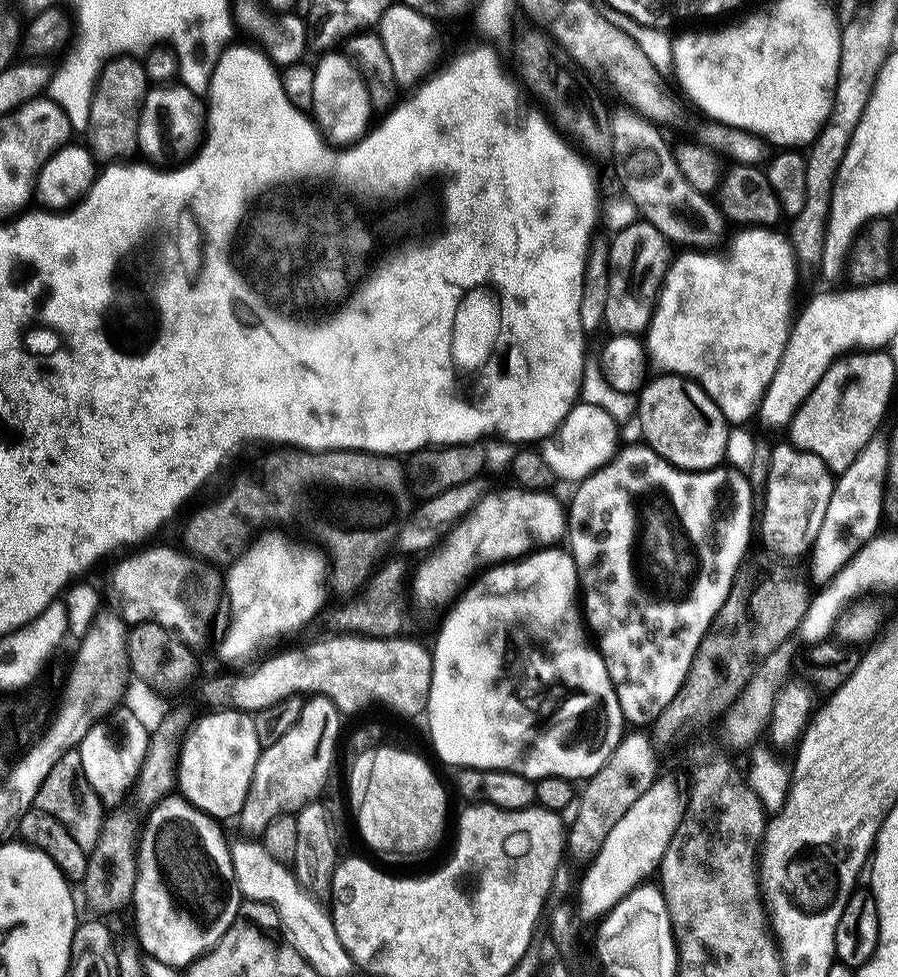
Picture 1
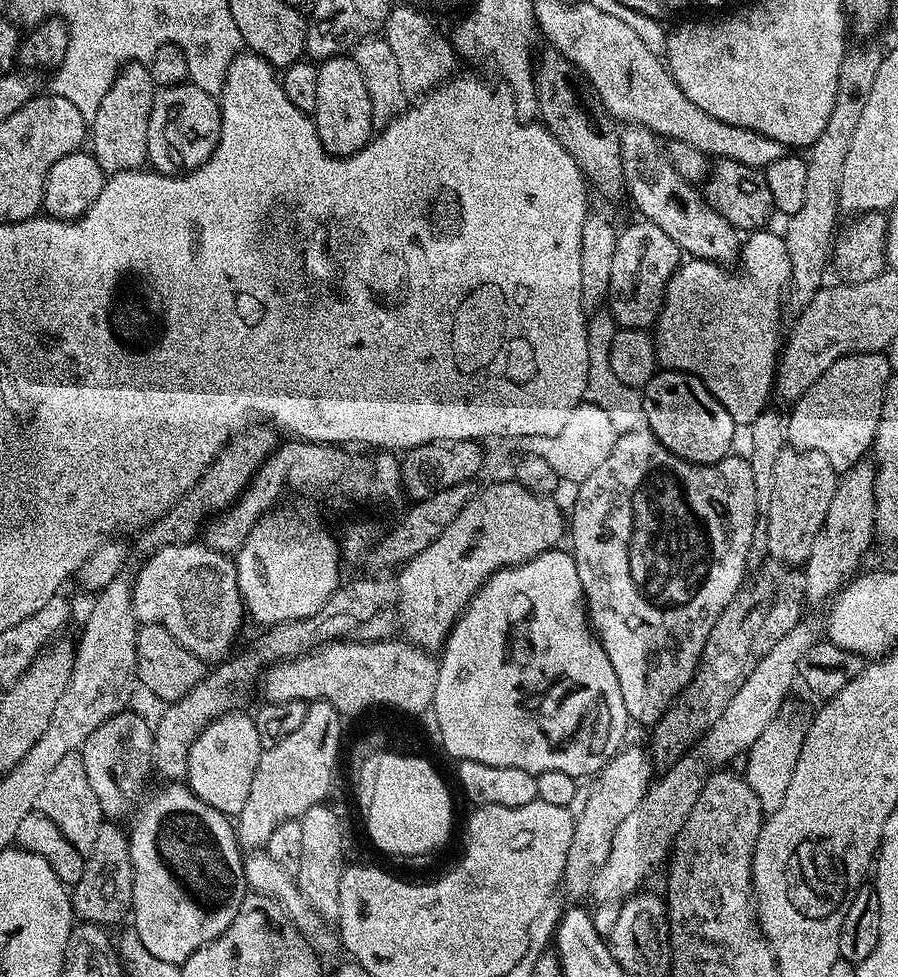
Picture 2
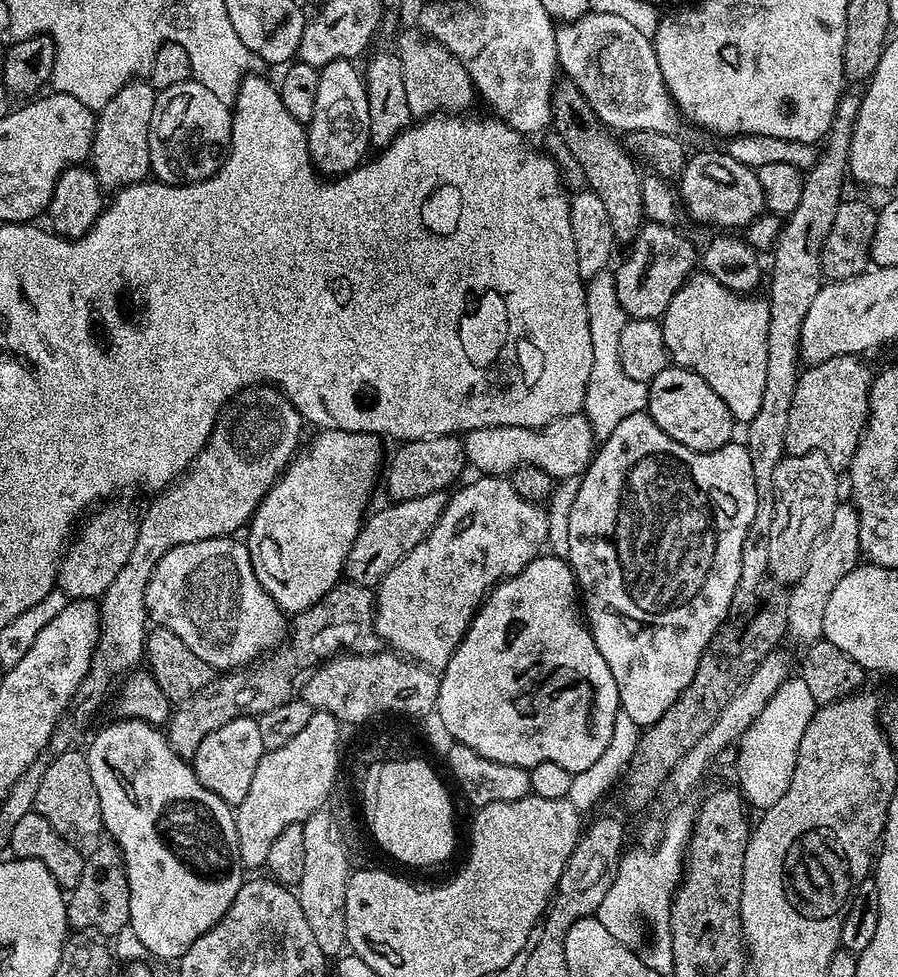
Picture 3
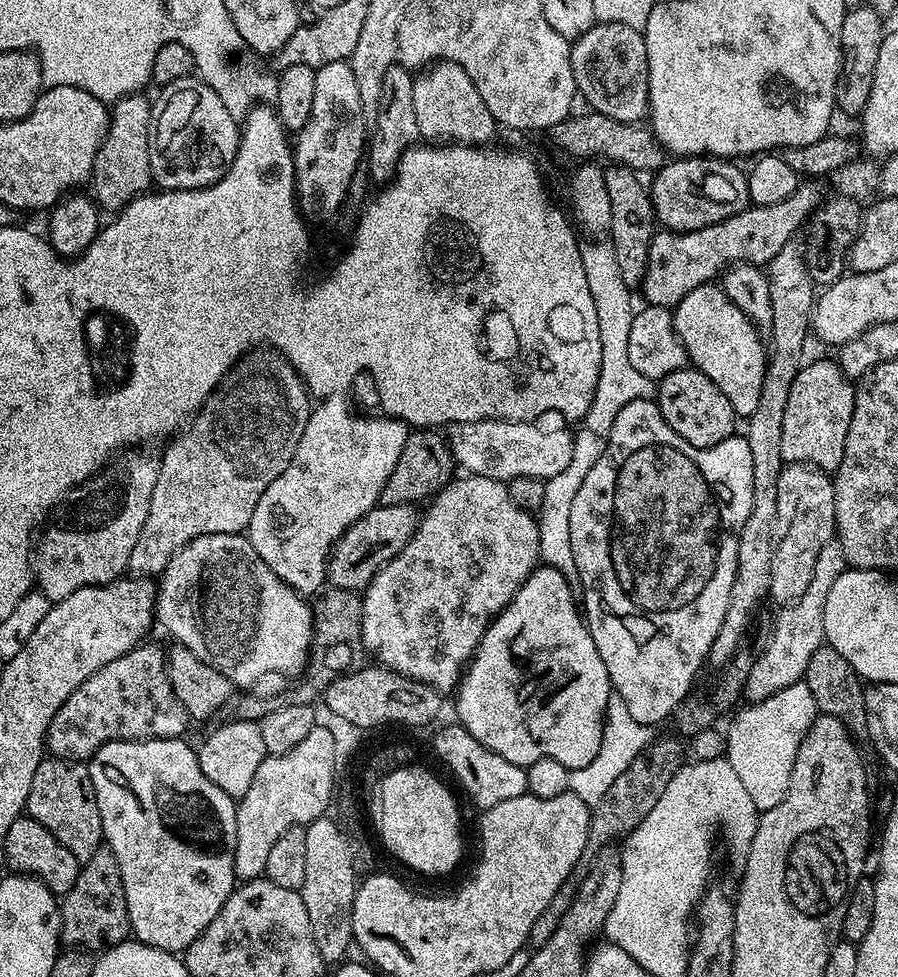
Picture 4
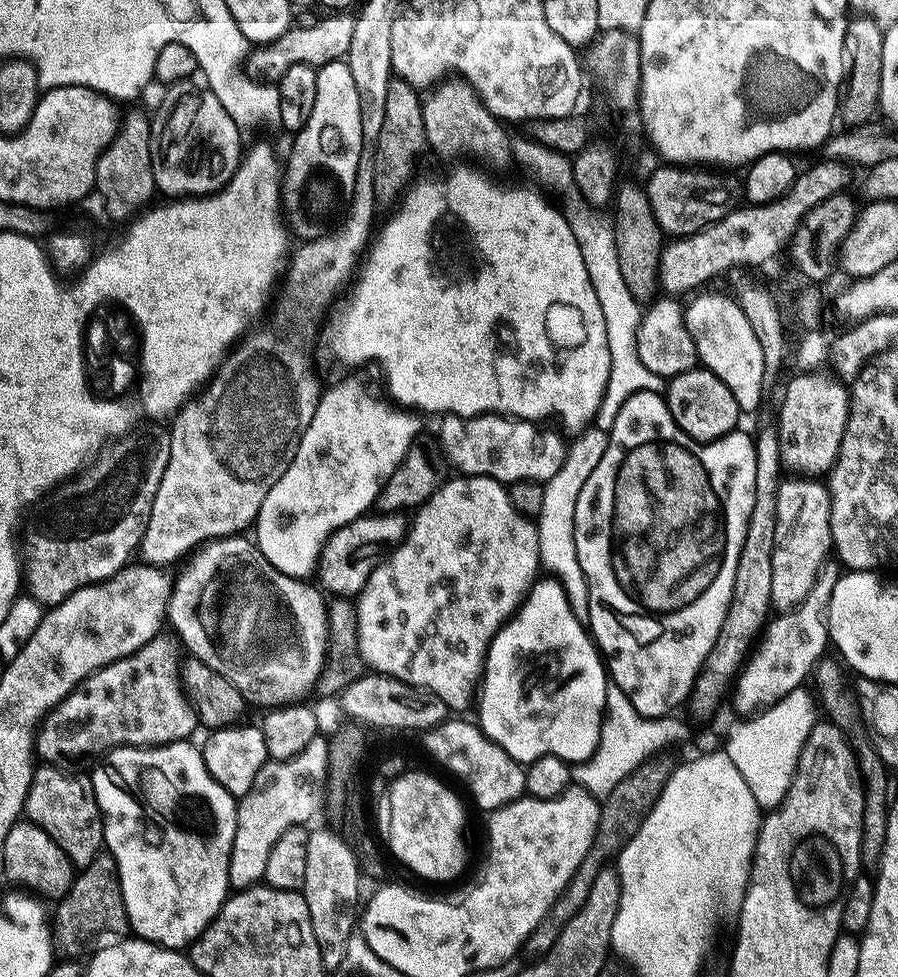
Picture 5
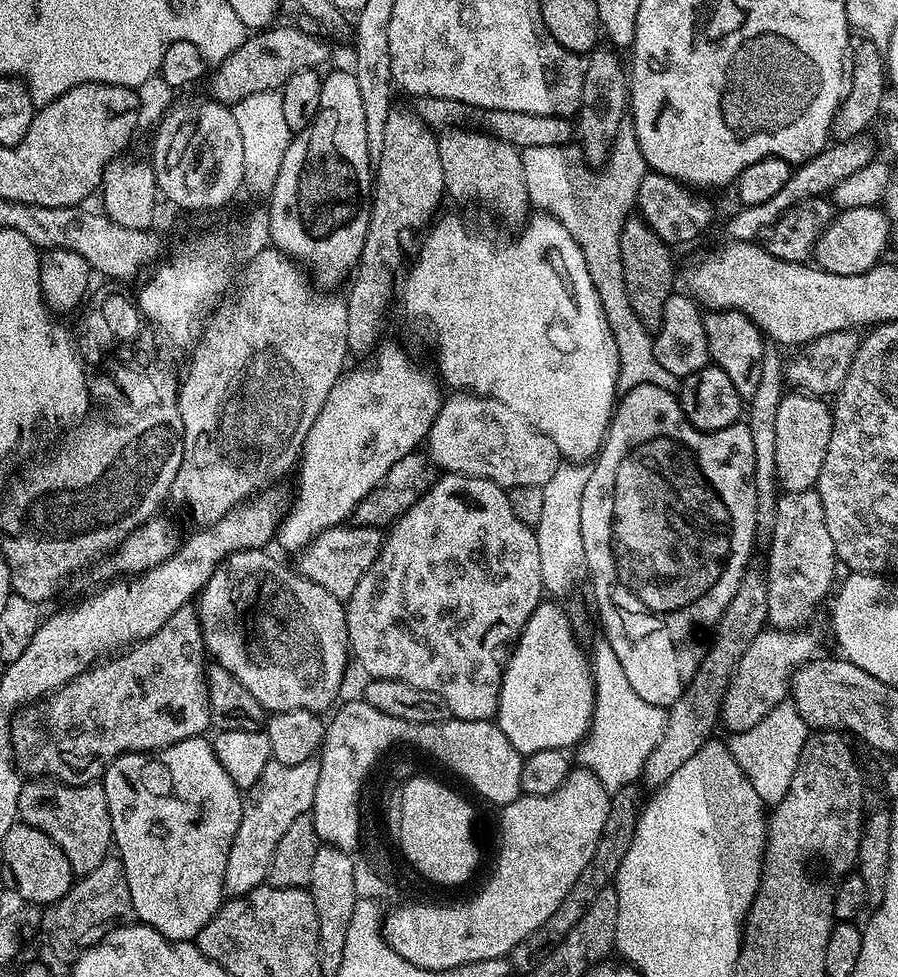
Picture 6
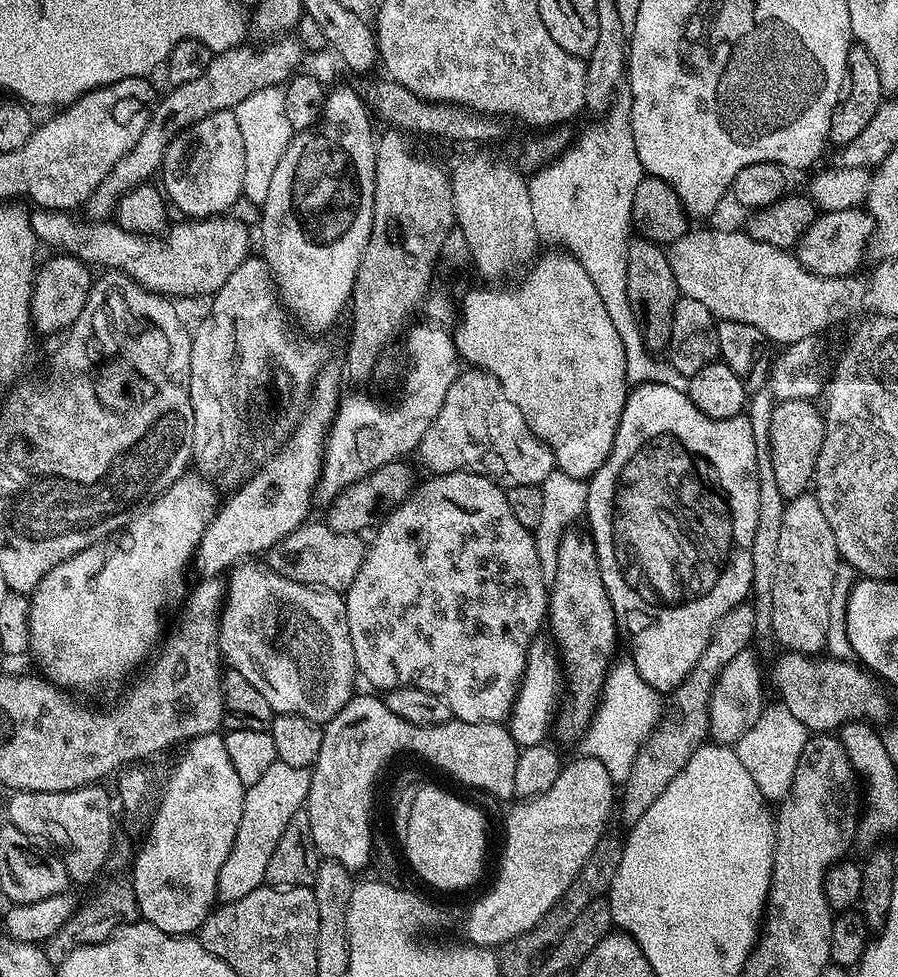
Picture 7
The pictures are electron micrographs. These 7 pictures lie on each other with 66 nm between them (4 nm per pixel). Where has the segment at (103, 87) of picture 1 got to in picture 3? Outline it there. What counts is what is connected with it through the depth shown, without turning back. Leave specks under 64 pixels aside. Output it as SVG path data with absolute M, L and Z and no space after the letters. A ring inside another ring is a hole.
M133 78L129 84L122 86L106 106L99 109L96 117L96 133L92 139L92 154L90 167L98 178L101 188L105 190L119 190L128 188L149 179L152 167L150 166L150 118L154 114L154 102L157 89L153 88L144 78Z

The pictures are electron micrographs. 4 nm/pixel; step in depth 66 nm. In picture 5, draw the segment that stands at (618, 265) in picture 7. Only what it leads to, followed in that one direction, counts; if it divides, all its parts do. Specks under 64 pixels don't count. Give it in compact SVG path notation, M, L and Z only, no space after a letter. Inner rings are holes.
M531 138L512 140L512 159L517 165L520 163L541 184L541 189L549 188L557 196L555 199L562 205L564 217L568 219L570 230L578 242L578 250L582 250L582 262L586 262L586 274L590 278L590 286L594 286L598 306L602 306L602 319L606 322L606 342L610 346L610 378L606 382L606 390L600 408L596 411L594 424L607 433L614 426L614 418L618 418L618 410L622 410L622 402L626 402L626 398L639 392L663 393L666 388L665 377L654 374L654 370L644 365L640 357L641 301L636 300L630 294L626 282L622 282L622 269L618 266L618 250L612 229L613 221L609 217L607 220L600 213L603 211L599 207L585 200L576 185L571 159Z

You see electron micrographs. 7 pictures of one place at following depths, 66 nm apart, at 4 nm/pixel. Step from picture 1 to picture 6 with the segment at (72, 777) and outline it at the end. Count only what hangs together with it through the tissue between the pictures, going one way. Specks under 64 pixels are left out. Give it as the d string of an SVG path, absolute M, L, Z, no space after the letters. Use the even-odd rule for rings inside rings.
M47 778L29 779L21 783L16 815L23 823L34 826L34 830L42 830L46 838L54 841L58 850L66 854L77 877L90 874L90 870L102 866L102 862L109 859L110 849L113 847L112 827L103 783L74 786Z

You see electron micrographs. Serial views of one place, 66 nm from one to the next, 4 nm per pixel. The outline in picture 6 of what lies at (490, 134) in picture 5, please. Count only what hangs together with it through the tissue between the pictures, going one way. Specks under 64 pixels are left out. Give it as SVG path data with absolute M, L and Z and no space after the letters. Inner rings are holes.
M471 126L450 128L439 133L438 158L442 158L444 190L449 197L464 204L485 204L508 224L519 225L529 215L526 174L522 174L522 158L514 146Z

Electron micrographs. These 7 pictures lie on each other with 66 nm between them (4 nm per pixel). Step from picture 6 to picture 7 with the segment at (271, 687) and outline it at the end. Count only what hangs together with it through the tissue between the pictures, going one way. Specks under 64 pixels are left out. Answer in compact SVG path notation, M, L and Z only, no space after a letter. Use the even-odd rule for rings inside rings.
M241 562L235 565L226 576L224 609L220 611L220 654L223 663L231 671L242 674L242 678L246 678L246 682L250 682L250 686L256 687L264 695L266 702L270 702L270 706L277 714L281 712L298 714L302 718L310 718L316 724L323 725L325 722L333 720L338 714L338 710L342 710L342 706L346 706L346 702L352 699L354 695L352 683L358 680L354 646L350 642L350 630L346 622L344 597L339 592L331 592L329 588L312 588L308 584L299 584L291 580L287 574L280 573L279 576L276 573L279 571L267 563L256 563L260 562Z

